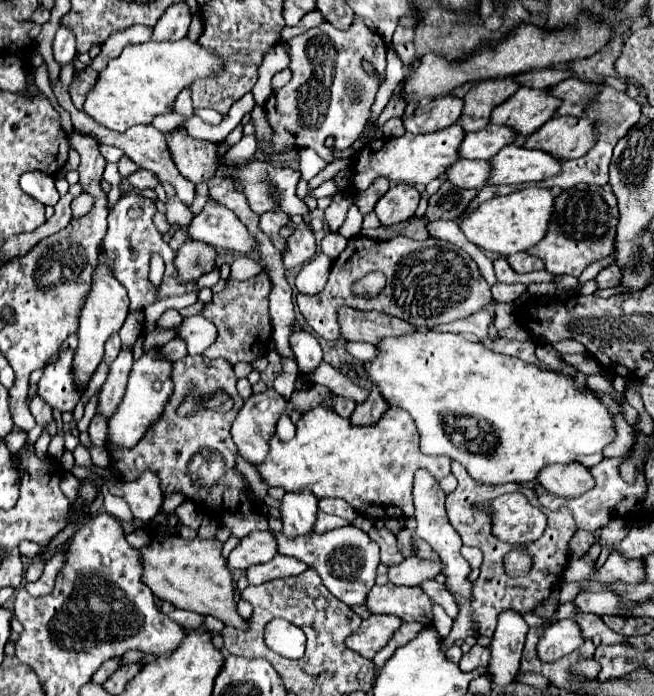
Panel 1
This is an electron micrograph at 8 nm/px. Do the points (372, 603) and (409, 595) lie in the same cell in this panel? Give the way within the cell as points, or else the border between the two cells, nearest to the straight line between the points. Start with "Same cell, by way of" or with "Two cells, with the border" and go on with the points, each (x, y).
Same cell, by way of (391, 601)

